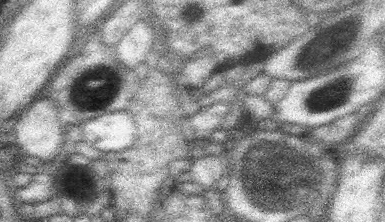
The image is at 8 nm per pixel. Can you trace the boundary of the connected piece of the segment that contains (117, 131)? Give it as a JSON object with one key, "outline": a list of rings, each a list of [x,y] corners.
{"outline":[[[108,113],[90,119],[82,125],[84,147],[98,151],[99,154],[116,153],[128,149],[136,139],[134,119],[126,113]]]}

